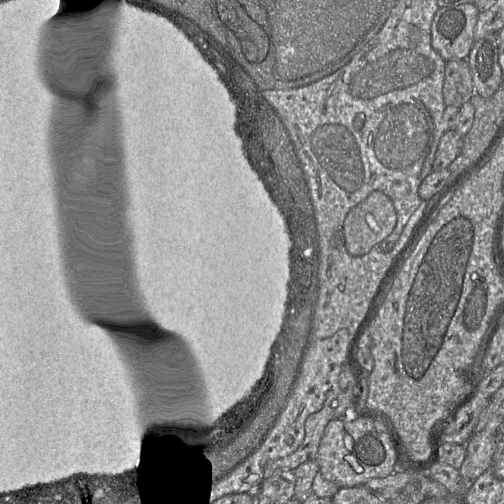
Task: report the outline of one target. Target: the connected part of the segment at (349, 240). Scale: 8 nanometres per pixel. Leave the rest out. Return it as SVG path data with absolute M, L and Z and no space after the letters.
M381 191L372 192L346 216L342 234L353 256L367 254L394 230L397 213L392 200Z

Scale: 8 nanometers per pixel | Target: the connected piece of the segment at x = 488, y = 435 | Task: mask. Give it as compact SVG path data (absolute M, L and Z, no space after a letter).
M482 430L474 433L465 444L466 456L458 469L462 478L464 492L467 492L476 479L491 468L495 452L496 431Z

